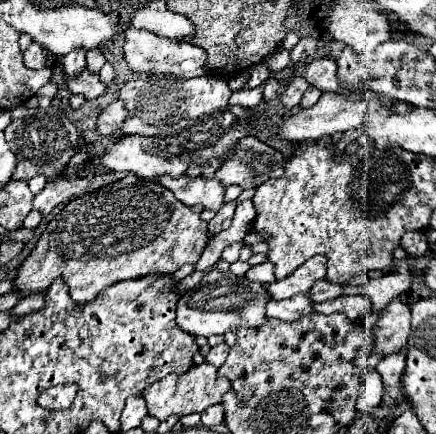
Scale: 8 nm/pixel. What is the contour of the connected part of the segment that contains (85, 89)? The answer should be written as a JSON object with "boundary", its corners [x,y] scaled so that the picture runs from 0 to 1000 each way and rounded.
{"boundary":[[[200,159],[181,173],[177,187],[158,187],[158,210],[172,214],[172,219],[190,219],[200,233],[204,228],[218,228],[227,219],[241,214],[245,196],[227,187],[227,173],[213,173],[213,168],[200,168]]]}

